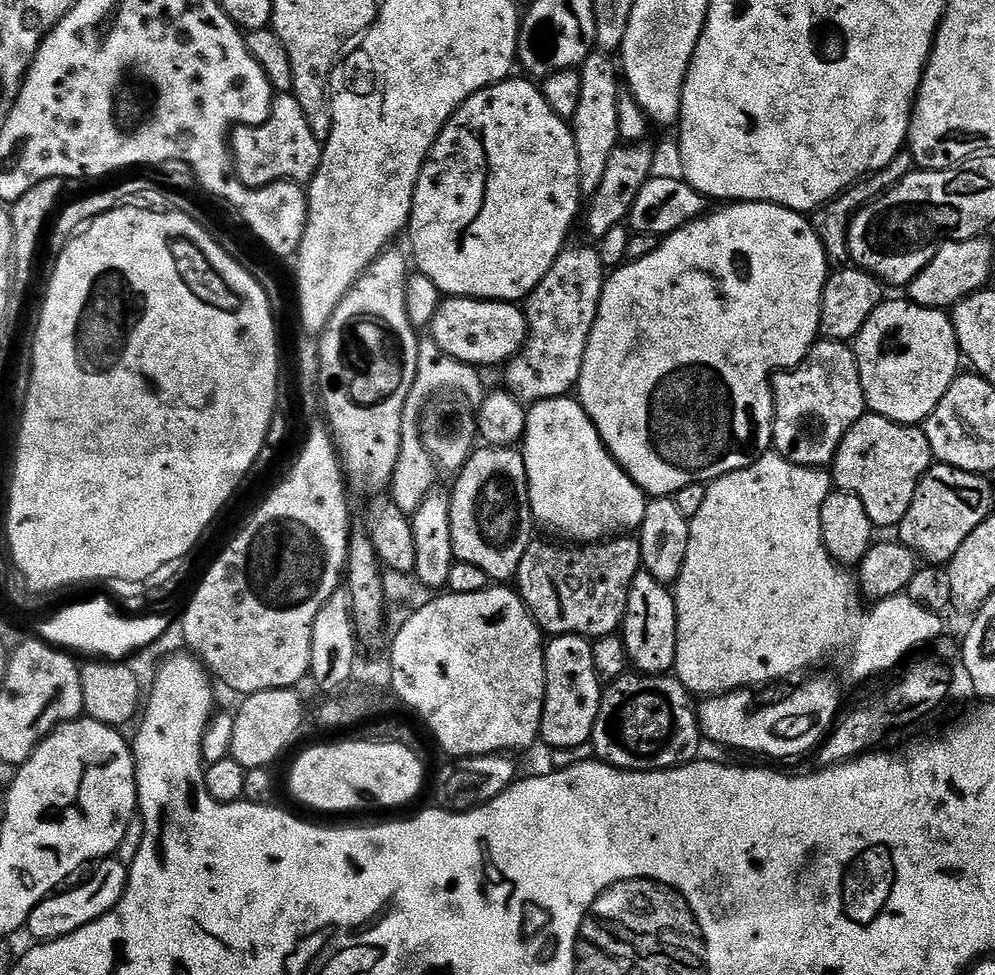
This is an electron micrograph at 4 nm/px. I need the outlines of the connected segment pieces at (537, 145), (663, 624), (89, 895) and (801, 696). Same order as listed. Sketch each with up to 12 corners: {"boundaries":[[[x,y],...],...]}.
{"boundaries":[[[528,80],[428,152],[406,236],[441,294],[520,302],[582,193]],[[637,572],[624,611],[627,659],[668,674],[676,598]],[[105,859],[85,884],[57,891],[26,925],[33,941],[69,936],[124,897],[128,868]],[[828,680],[770,702],[752,692],[701,699],[713,745],[788,756],[841,711]]]}

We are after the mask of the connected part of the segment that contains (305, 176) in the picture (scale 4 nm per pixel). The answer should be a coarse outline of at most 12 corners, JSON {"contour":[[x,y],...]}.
{"contour":[[295,95],[273,99],[266,123],[231,133],[247,188],[308,182],[320,169]]}

